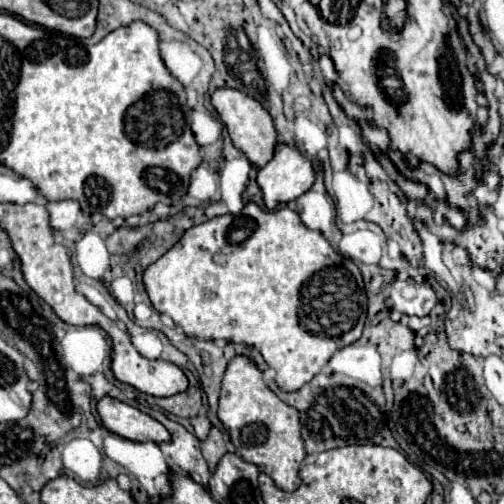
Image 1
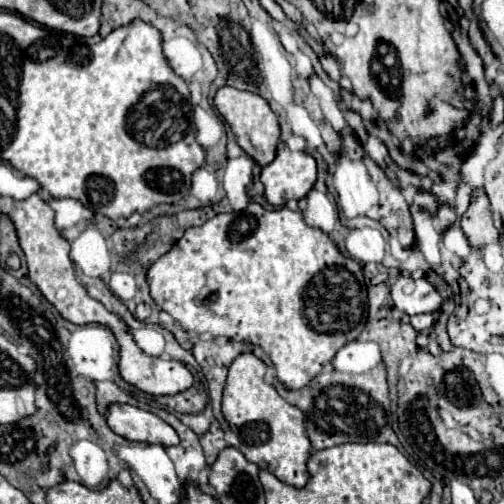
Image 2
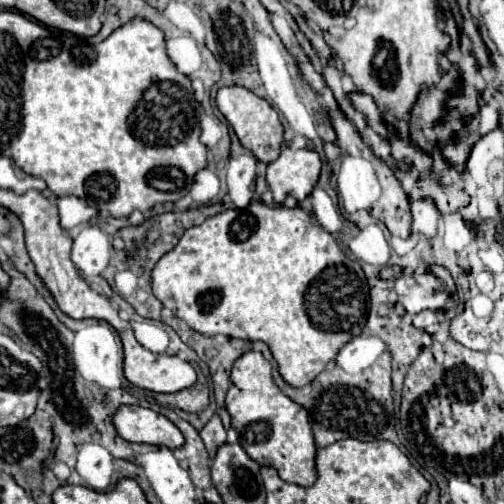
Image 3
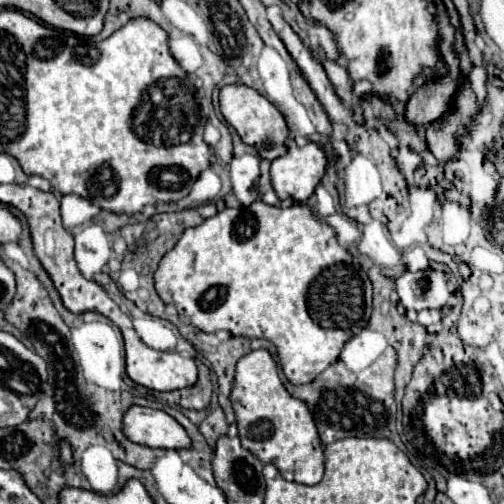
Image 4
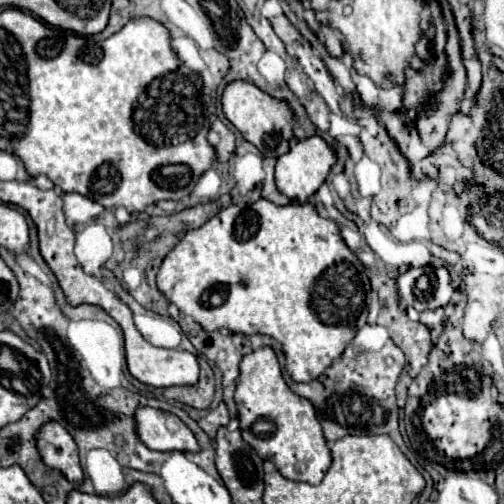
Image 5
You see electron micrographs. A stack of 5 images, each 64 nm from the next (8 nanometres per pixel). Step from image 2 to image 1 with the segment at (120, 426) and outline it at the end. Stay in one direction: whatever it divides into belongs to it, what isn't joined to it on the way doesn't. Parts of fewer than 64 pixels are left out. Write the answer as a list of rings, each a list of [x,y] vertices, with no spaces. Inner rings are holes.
[[[102,398],[98,402],[98,414],[104,428],[126,440],[148,440],[156,444],[172,440],[170,432],[158,420],[120,400]]]

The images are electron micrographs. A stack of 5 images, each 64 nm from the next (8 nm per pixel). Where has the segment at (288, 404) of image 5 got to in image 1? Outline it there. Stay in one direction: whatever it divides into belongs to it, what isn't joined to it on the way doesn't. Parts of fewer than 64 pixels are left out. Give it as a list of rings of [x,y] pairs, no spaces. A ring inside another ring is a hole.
[[[234,356],[228,362],[222,392],[218,418],[224,428],[228,428],[236,454],[246,462],[252,462],[266,472],[282,490],[296,490],[300,486],[300,466],[306,458],[304,440],[300,434],[300,414],[296,408],[284,404],[262,380],[262,370],[248,356]]]

